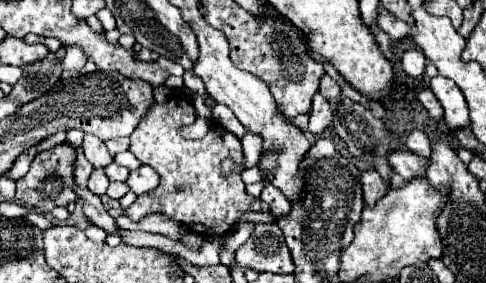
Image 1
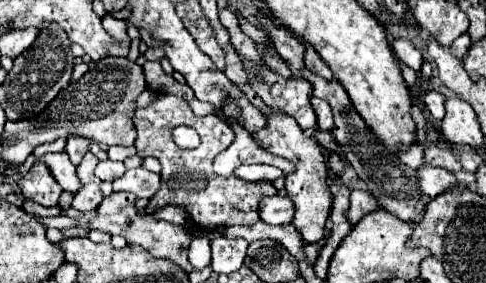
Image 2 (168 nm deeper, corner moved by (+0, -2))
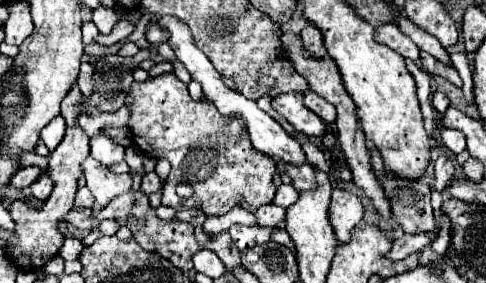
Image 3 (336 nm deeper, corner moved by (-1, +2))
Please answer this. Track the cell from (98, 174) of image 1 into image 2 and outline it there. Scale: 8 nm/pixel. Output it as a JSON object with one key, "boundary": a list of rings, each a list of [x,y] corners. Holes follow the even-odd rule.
{"boundary":[[[87,184],[75,194],[71,208],[79,210],[79,212],[89,212],[89,210],[95,210],[101,200],[103,200],[101,188],[97,184]]]}

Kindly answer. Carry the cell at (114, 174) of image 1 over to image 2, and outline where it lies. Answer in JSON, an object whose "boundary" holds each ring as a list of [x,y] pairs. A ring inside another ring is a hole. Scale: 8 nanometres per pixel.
{"boundary":[[[101,160],[97,166],[95,166],[95,176],[99,176],[99,180],[107,180],[107,182],[113,182],[117,178],[121,178],[125,174],[125,166],[123,162],[113,162],[113,160]]]}

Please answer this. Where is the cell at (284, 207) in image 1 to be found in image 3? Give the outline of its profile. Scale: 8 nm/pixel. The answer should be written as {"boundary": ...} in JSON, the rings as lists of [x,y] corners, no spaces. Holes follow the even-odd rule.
{"boundary":[[[264,204],[260,206],[260,210],[256,210],[256,218],[260,226],[276,226],[280,222],[284,222],[286,218],[286,208],[276,206],[276,204]]]}

